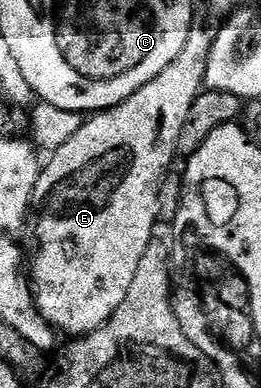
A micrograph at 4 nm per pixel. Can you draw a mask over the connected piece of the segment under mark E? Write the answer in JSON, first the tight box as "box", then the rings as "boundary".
{"box":[30,22,215,338],"boundary":[[[200,22],[193,23],[182,54],[178,54],[178,58],[174,58],[174,62],[170,62],[170,66],[166,66],[166,70],[162,70],[162,74],[158,74],[158,78],[146,82],[146,86],[142,86],[134,94],[130,94],[130,98],[126,98],[118,106],[108,108],[105,112],[89,115],[85,119],[82,130],[78,130],[78,134],[74,134],[74,138],[70,138],[70,142],[66,142],[66,146],[51,153],[47,157],[48,164],[46,160],[46,163],[41,167],[40,177],[36,183],[36,189],[32,191],[31,199],[31,203],[36,204],[37,216],[36,257],[33,260],[31,257],[30,260],[30,283],[32,295],[36,297],[36,308],[42,314],[45,322],[52,325],[57,333],[65,332],[68,338],[86,336],[89,332],[98,330],[114,314],[114,310],[118,310],[118,306],[122,306],[122,298],[126,298],[126,290],[130,290],[130,282],[134,282],[134,273],[138,271],[138,262],[142,262],[143,245],[153,239],[155,232],[152,231],[155,230],[156,224],[158,225],[156,211],[158,210],[160,183],[164,181],[164,175],[173,167],[172,159],[177,159],[178,134],[182,134],[182,126],[186,122],[186,114],[190,114],[190,106],[194,106],[194,98],[202,91],[210,50],[215,40],[214,28],[208,24],[200,24]]]}

